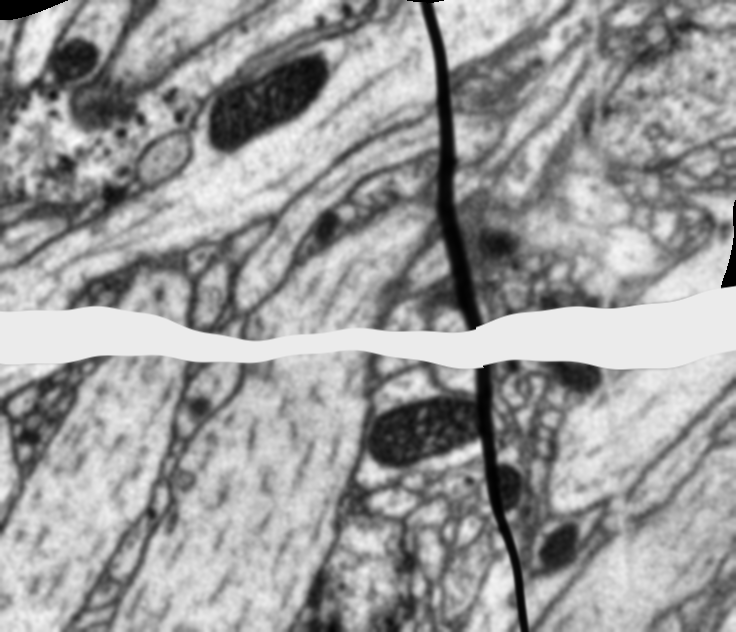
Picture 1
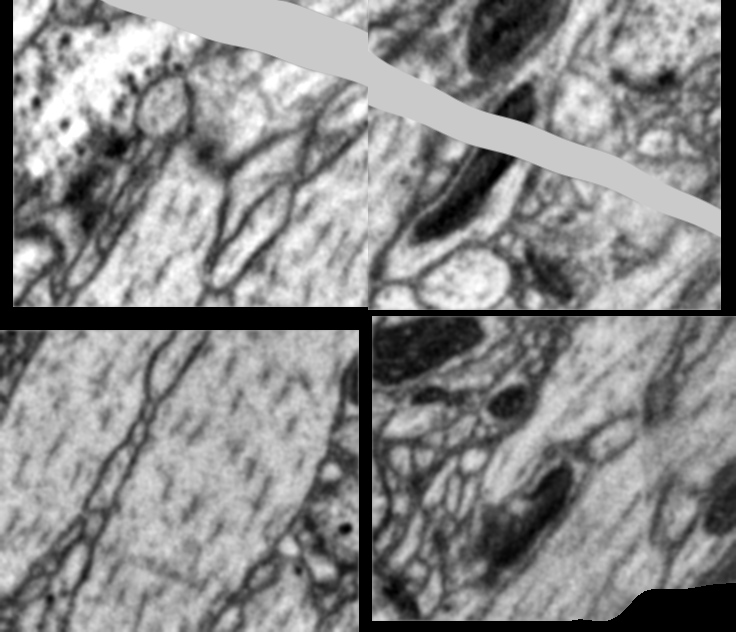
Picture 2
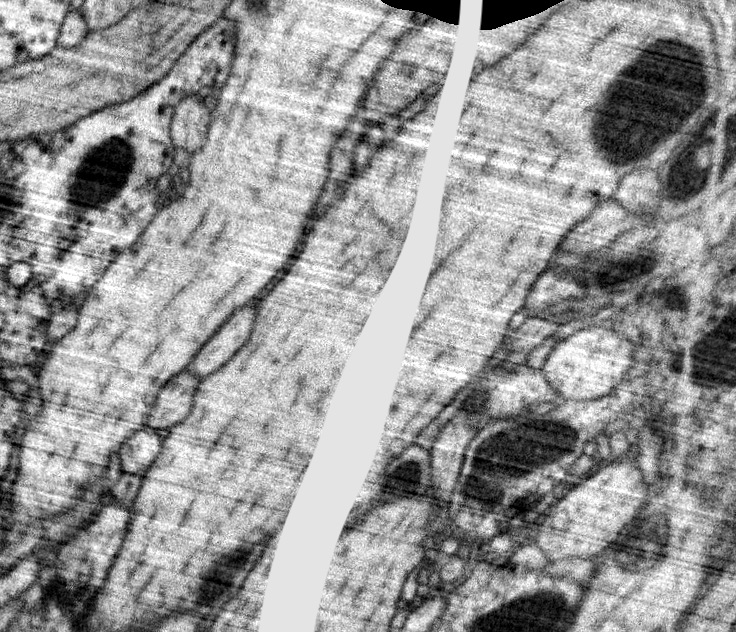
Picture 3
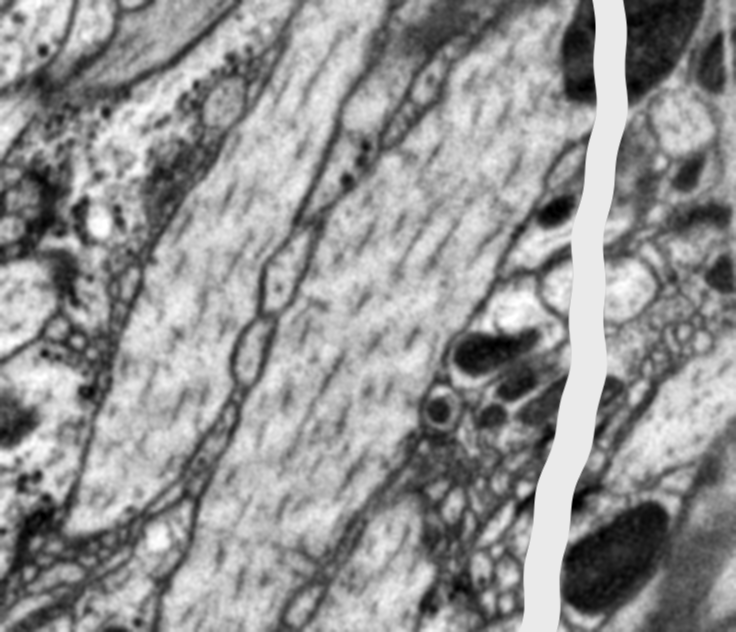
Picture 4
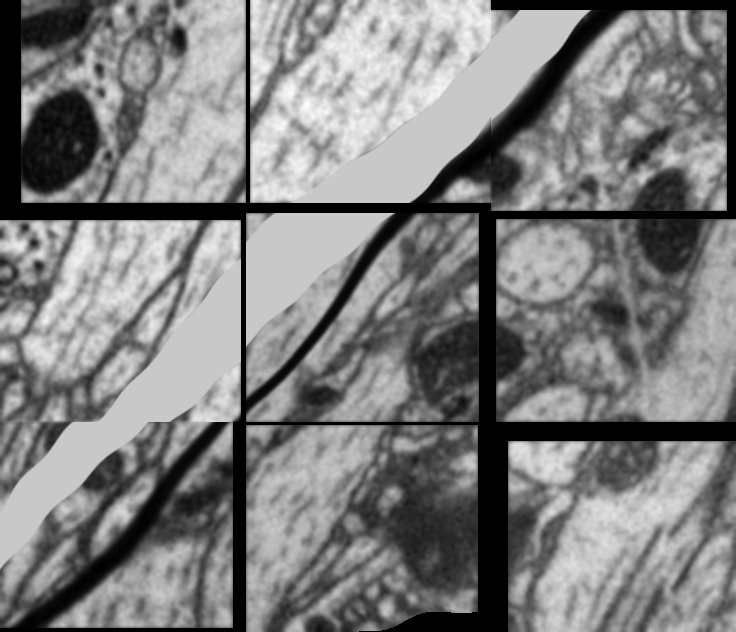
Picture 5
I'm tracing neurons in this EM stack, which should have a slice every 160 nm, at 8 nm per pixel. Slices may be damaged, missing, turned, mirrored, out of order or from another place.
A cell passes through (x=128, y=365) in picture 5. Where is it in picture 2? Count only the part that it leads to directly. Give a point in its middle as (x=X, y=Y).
(x=175, y=353)

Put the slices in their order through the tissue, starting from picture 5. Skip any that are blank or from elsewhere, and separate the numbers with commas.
5, 3, 4, 2, 1

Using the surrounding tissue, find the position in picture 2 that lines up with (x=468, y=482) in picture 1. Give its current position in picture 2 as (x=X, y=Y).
(x=457, y=398)

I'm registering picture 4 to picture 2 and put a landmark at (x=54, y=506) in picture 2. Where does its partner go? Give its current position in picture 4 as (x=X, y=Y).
(x=153, y=482)

